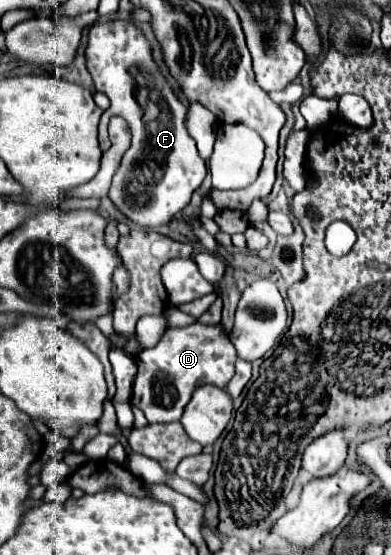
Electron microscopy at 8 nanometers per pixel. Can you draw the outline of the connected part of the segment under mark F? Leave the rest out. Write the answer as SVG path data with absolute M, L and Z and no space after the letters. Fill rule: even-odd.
M118 19L118 21L94 23L88 31L88 45L86 45L84 57L86 57L86 69L94 79L96 91L106 93L110 99L110 107L102 113L102 119L100 119L98 139L101 150L106 151L111 145L108 135L108 119L110 117L114 117L114 115L124 117L132 129L132 145L122 157L122 165L120 165L118 173L114 175L108 197L128 219L132 219L140 227L168 225L170 219L176 215L176 211L184 209L190 203L192 193L202 185L202 181L206 177L206 163L198 155L196 143L186 129L188 107L174 93L168 79L160 73L160 69L152 57L150 41L142 33L142 29L134 25L134 21ZM136 97L156 97L156 103L152 103L150 109L148 107L144 109Z

